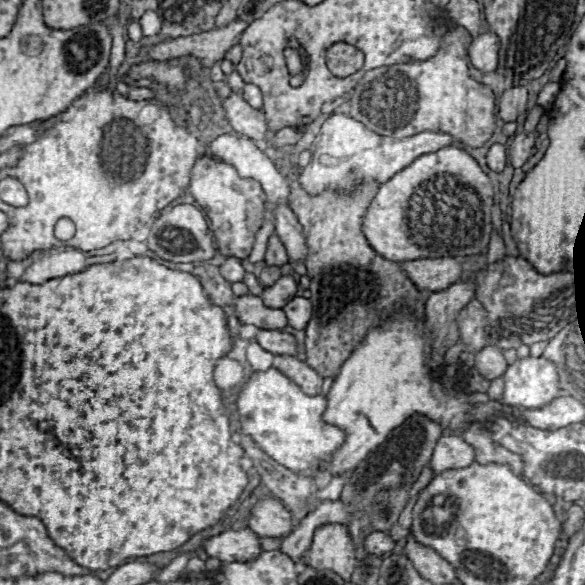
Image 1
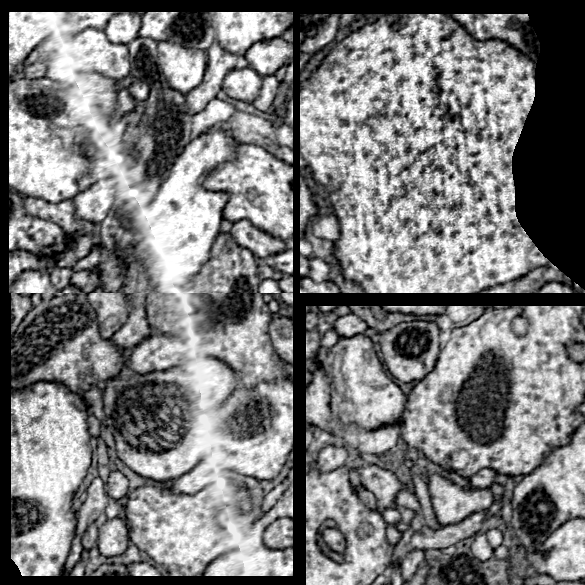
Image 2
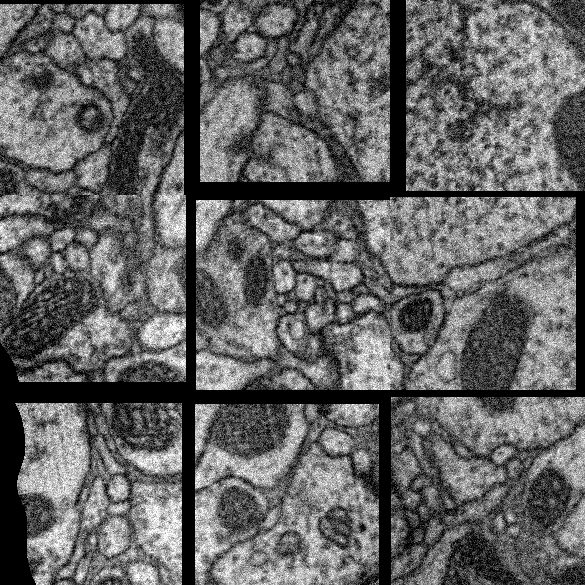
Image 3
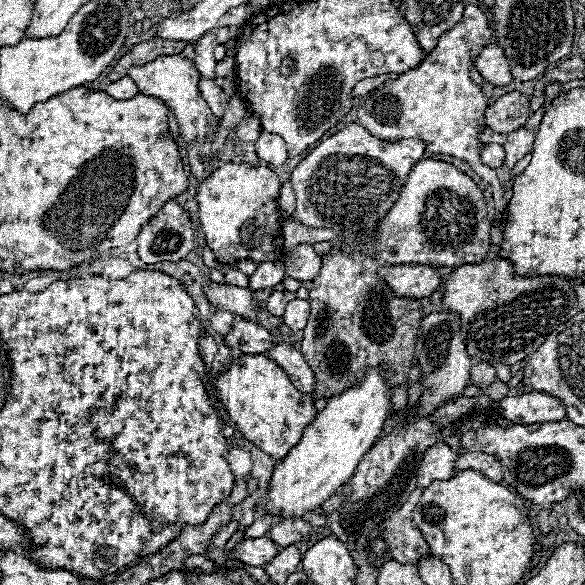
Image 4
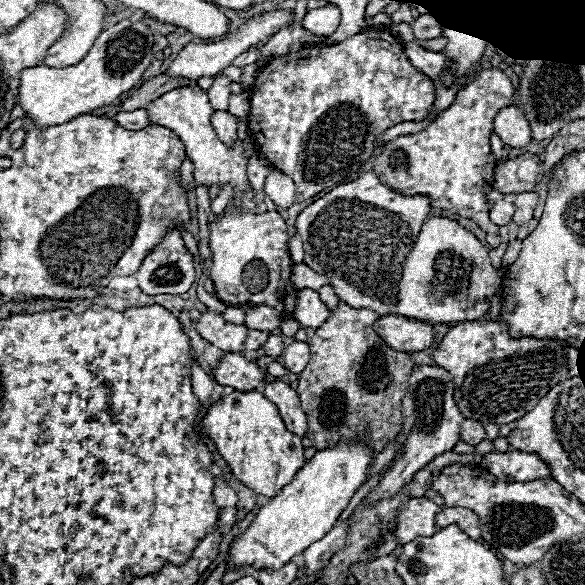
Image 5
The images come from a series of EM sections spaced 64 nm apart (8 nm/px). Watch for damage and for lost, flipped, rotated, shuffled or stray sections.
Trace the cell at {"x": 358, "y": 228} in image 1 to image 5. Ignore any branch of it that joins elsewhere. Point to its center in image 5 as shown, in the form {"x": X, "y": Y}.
{"x": 354, "y": 383}

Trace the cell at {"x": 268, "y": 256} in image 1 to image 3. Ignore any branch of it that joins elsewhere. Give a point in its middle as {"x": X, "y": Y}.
{"x": 320, "y": 314}

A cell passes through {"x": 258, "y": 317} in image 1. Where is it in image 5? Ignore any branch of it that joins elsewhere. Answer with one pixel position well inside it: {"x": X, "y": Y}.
{"x": 230, "y": 337}

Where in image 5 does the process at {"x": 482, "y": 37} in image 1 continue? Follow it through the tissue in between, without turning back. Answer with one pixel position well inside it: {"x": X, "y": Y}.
{"x": 511, "y": 126}

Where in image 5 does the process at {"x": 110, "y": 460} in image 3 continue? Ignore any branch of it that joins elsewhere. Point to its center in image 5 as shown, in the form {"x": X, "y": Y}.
{"x": 450, "y": 160}

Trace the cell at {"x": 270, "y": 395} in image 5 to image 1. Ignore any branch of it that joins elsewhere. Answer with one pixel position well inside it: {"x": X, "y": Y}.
{"x": 299, "y": 373}

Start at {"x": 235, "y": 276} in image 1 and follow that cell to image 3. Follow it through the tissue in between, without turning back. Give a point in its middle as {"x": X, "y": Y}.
{"x": 365, "y": 302}

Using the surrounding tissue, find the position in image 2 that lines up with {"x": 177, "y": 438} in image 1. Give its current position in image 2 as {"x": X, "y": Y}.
{"x": 357, "y": 150}

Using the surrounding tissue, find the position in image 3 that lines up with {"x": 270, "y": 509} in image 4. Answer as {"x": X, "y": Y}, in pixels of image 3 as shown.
{"x": 265, "y": 64}

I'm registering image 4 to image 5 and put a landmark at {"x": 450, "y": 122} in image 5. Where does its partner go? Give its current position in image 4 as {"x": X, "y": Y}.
{"x": 433, "y": 69}

